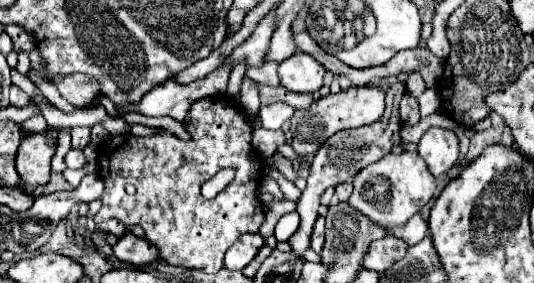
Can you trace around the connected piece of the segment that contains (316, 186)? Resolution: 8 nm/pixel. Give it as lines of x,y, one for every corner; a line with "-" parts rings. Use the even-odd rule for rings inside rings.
388,94
386,96
386,110
384,110
384,120
372,124
372,126
360,126
360,128
352,128
352,130
344,130
338,132
336,136
330,136
320,150
316,152
312,164
310,164
310,176
308,176
308,186
302,192
302,198
298,200
296,212
300,214
300,226
298,230
290,236
288,244
292,248
292,252
298,258
304,258
304,252
310,248
310,236
312,236
312,228
314,222
318,218
318,206
320,206
320,196
324,194
326,188
338,186
340,182
352,178
360,168
380,160
382,156
386,156
388,152
392,152
394,146
400,144
400,122
398,122
398,102
396,102
398,94

